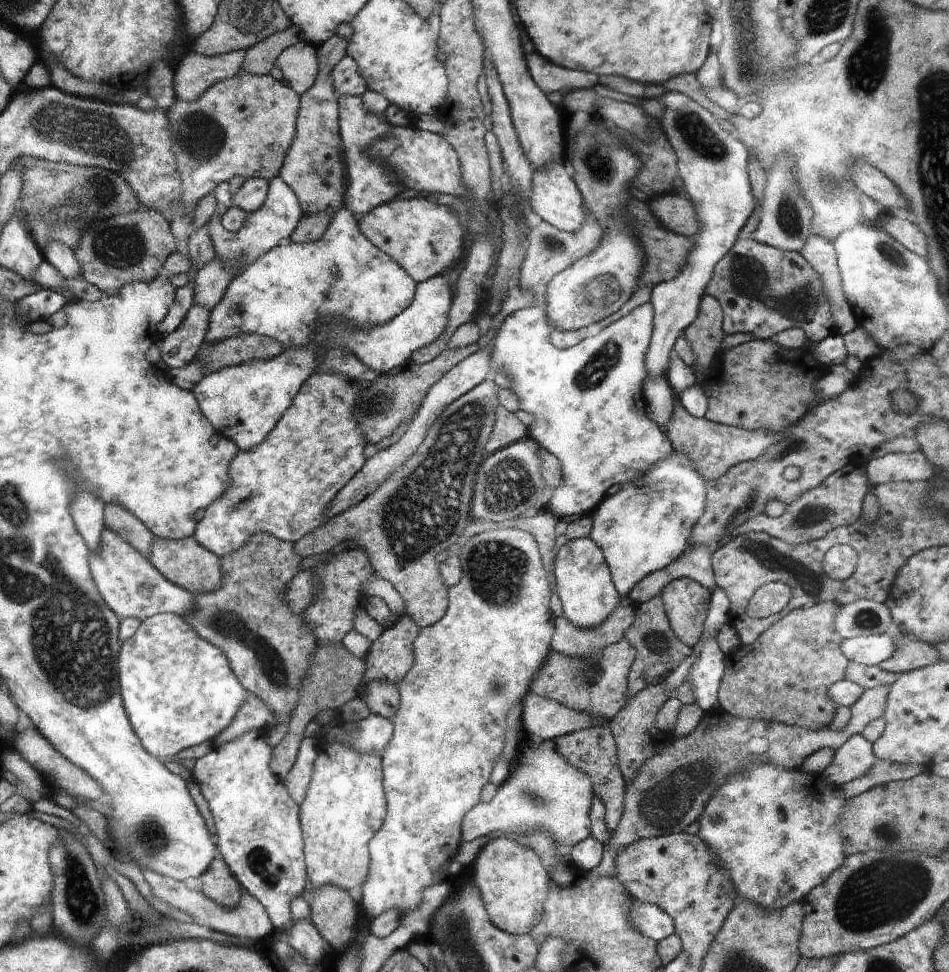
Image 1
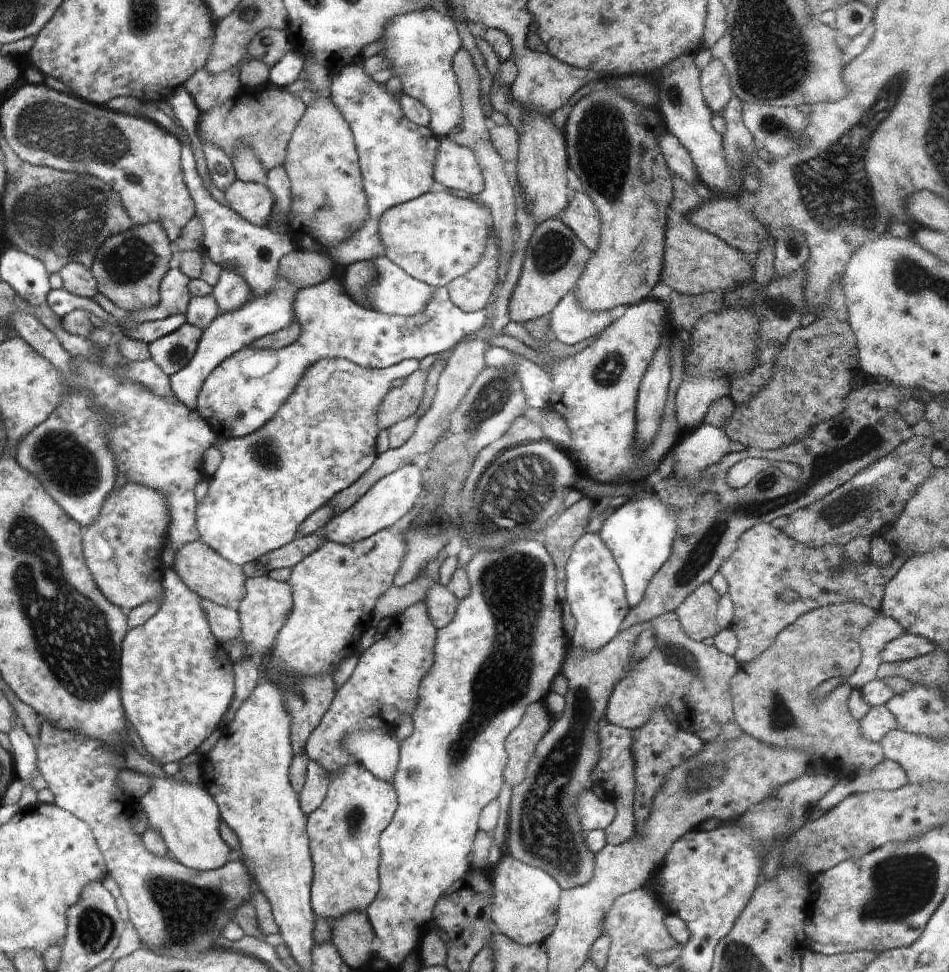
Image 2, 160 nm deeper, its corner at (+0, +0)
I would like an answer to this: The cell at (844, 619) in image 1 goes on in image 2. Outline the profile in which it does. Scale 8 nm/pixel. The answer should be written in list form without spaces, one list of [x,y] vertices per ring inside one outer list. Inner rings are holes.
[[[878,611],[874,622],[864,629],[860,635],[861,663],[856,667],[852,676],[847,678],[853,689],[864,687],[867,682],[878,678],[879,666],[884,662],[882,655],[889,642],[901,637],[905,630],[893,618]]]

